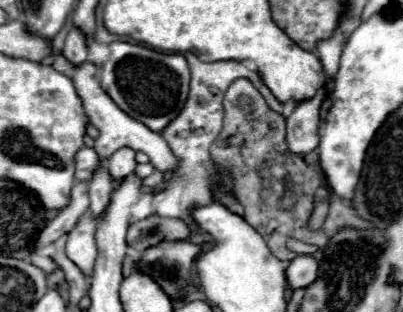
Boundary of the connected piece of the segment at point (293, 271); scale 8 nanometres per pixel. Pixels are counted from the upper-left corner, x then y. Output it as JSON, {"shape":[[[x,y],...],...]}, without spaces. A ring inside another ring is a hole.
{"shape":[[[298,255],[296,259],[290,261],[290,265],[286,267],[286,287],[296,291],[302,287],[308,287],[310,283],[314,283],[316,275],[318,275],[318,261],[312,259],[310,255]]]}

